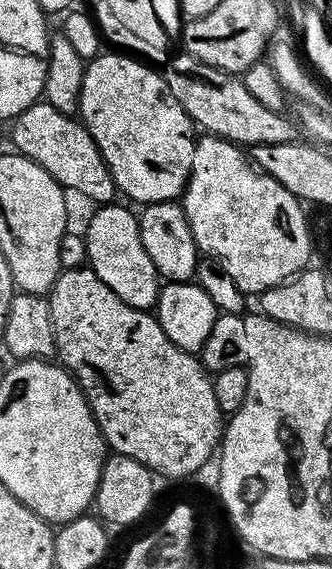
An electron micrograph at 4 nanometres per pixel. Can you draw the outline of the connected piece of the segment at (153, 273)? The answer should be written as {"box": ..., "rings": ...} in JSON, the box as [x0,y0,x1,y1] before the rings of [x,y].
{"box":[84,201,163,312],"rings":[[[114,201],[98,206],[91,217],[84,236],[87,266],[111,293],[115,293],[115,297],[119,297],[119,301],[123,301],[123,305],[152,312],[157,306],[163,280],[155,269],[155,261],[151,261],[147,249],[143,249],[138,216],[119,204]]]}

